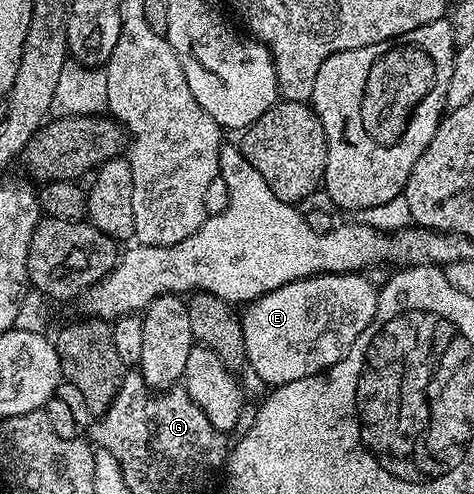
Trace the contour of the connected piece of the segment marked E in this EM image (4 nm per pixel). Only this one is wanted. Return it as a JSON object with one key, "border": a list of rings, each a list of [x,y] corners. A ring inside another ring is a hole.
{"border":[[[359,272],[322,273],[306,277],[303,281],[291,281],[289,285],[278,287],[243,310],[240,318],[244,346],[248,356],[247,368],[253,369],[264,380],[265,386],[275,387],[294,383],[294,379],[306,379],[318,375],[338,363],[350,351],[354,339],[366,331],[366,327],[376,314],[377,286],[371,285]]]}

